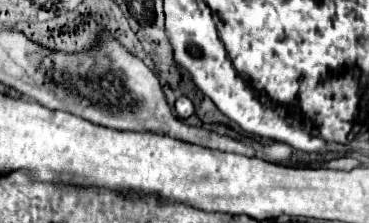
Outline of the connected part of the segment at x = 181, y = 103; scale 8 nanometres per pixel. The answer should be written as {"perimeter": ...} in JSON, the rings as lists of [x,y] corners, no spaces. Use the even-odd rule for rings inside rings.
{"perimeter":[[[177,97],[175,101],[175,111],[181,119],[187,119],[193,115],[193,103],[187,99],[187,97]]]}

